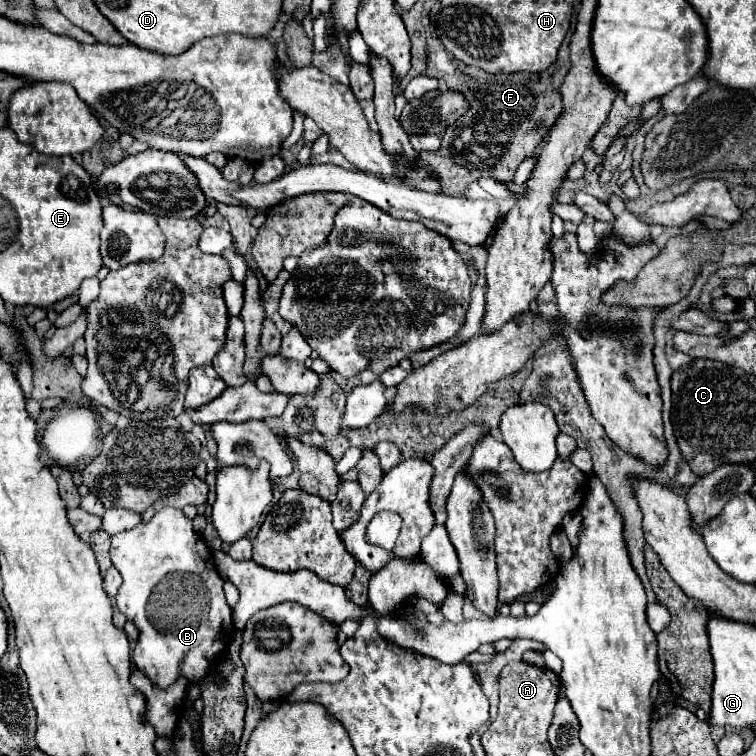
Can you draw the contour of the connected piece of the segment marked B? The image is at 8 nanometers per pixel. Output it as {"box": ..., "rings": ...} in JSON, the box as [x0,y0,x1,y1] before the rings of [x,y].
{"box":[112,507,232,689],"rings":[[[166,507],[154,515],[148,523],[138,523],[126,533],[112,537],[112,565],[122,573],[122,587],[118,589],[116,609],[134,621],[140,629],[138,643],[132,651],[134,665],[144,671],[154,685],[166,689],[176,679],[184,677],[188,681],[202,681],[216,663],[216,657],[224,653],[232,641],[232,609],[226,603],[222,591],[222,577],[216,571],[214,557],[206,547],[204,539],[194,531],[192,521],[182,513],[182,509]]]}

